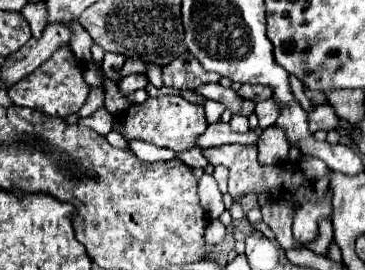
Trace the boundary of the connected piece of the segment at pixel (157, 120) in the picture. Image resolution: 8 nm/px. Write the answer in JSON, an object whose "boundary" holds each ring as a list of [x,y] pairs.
{"boundary":[[[164,95],[154,99],[150,97],[140,105],[132,105],[124,115],[120,115],[120,121],[124,123],[128,137],[152,143],[156,147],[168,147],[172,151],[186,151],[194,147],[194,141],[208,127],[204,107],[184,101],[180,95]]]}

